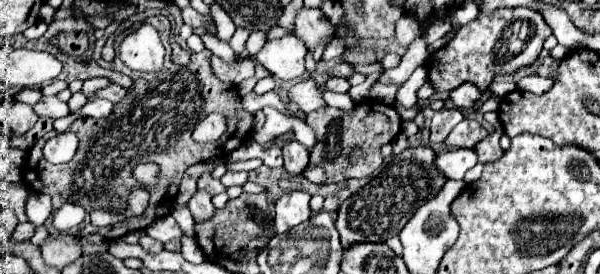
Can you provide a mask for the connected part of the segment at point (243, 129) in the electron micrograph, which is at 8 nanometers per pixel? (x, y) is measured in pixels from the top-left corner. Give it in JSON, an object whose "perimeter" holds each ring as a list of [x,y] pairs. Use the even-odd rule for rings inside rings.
{"perimeter":[[[204,50],[198,54],[198,60],[190,60],[188,66],[172,66],[174,72],[164,68],[158,76],[142,76],[142,80],[132,84],[132,90],[128,90],[126,98],[116,104],[112,116],[106,120],[72,122],[70,130],[80,138],[80,146],[76,156],[66,164],[50,164],[42,158],[42,146],[48,138],[44,134],[28,152],[28,160],[22,168],[24,182],[30,190],[52,196],[52,212],[56,212],[62,204],[72,202],[90,214],[98,208],[112,210],[110,200],[126,198],[136,186],[132,184],[132,168],[140,162],[154,162],[160,168],[158,184],[152,188],[150,204],[144,214],[134,218],[134,230],[144,230],[154,220],[168,216],[172,212],[182,174],[188,166],[210,158],[226,158],[230,152],[246,144],[254,132],[254,114],[242,108],[240,94],[234,84],[220,82],[212,74],[210,56],[212,52]],[[210,112],[220,112],[226,116],[228,132],[214,144],[198,144],[192,140],[192,130]]]}

